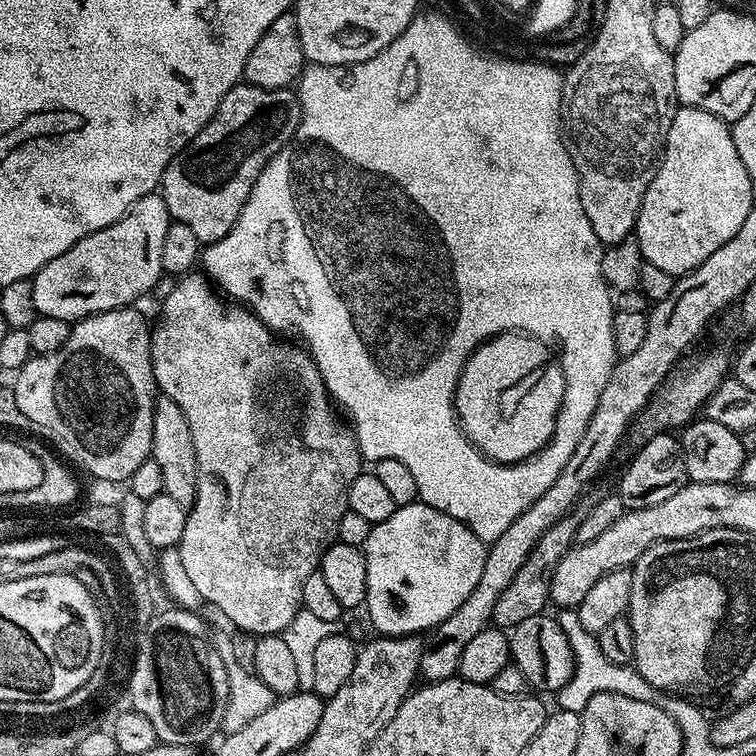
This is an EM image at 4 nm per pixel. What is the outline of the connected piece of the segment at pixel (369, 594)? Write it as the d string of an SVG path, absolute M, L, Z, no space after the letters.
M423 502L401 504L394 514L390 514L390 518L386 518L386 522L378 522L372 525L370 538L366 538L363 550L366 558L366 598L363 607L368 608L368 620L377 628L377 633L380 636L424 634L427 628L428 631L434 630L439 624L446 622L446 618L450 618L450 614L454 614L454 610L458 610L458 606L462 606L462 602L466 602L466 598L470 598L474 586L478 586L478 578L482 578L482 566L486 566L486 554L488 553L485 541L480 540L478 534L471 532L462 522L450 518L450 514L442 514L442 510L434 510L430 505Z

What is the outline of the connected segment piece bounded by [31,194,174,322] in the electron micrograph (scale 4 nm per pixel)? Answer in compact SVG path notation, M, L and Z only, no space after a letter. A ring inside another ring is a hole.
M153 194L146 198L138 198L134 206L118 222L82 238L66 254L58 254L54 262L46 262L42 270L32 277L34 290L34 306L37 313L50 318L62 318L69 322L85 320L106 310L127 308L137 303L139 296L144 296L162 277L162 241L166 238L166 230L174 223L172 215L166 210L164 197Z

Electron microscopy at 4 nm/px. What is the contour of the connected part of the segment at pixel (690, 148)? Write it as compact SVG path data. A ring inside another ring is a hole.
M677 107L664 143L663 157L642 198L636 219L634 239L642 250L644 263L658 266L674 278L693 272L714 254L714 250L718 250L718 246L726 246L726 242L738 234L753 206L750 177L746 175L746 166L742 166L742 158L738 158L731 127L706 110Z

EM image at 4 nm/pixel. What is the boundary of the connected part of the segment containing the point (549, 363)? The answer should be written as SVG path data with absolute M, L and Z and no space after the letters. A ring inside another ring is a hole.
M501 332L493 336L490 342L479 344L464 363L460 381L456 383L456 418L477 452L497 464L518 464L548 445L544 440L544 432L548 432L544 412L548 412L548 408L562 406L565 390L564 372L552 357L552 349L545 341L527 332ZM528 356L540 356L540 364L536 364L536 368L528 368Z

